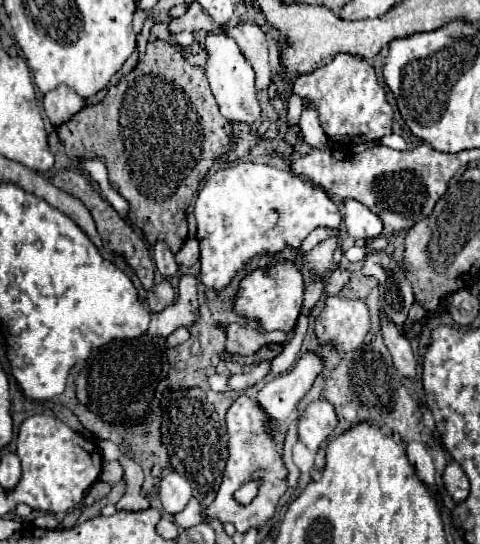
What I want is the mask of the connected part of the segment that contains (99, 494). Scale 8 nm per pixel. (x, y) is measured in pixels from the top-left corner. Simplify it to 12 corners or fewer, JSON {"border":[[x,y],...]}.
{"border":[[96,481],[85,496],[86,505],[107,496],[111,486]]}

